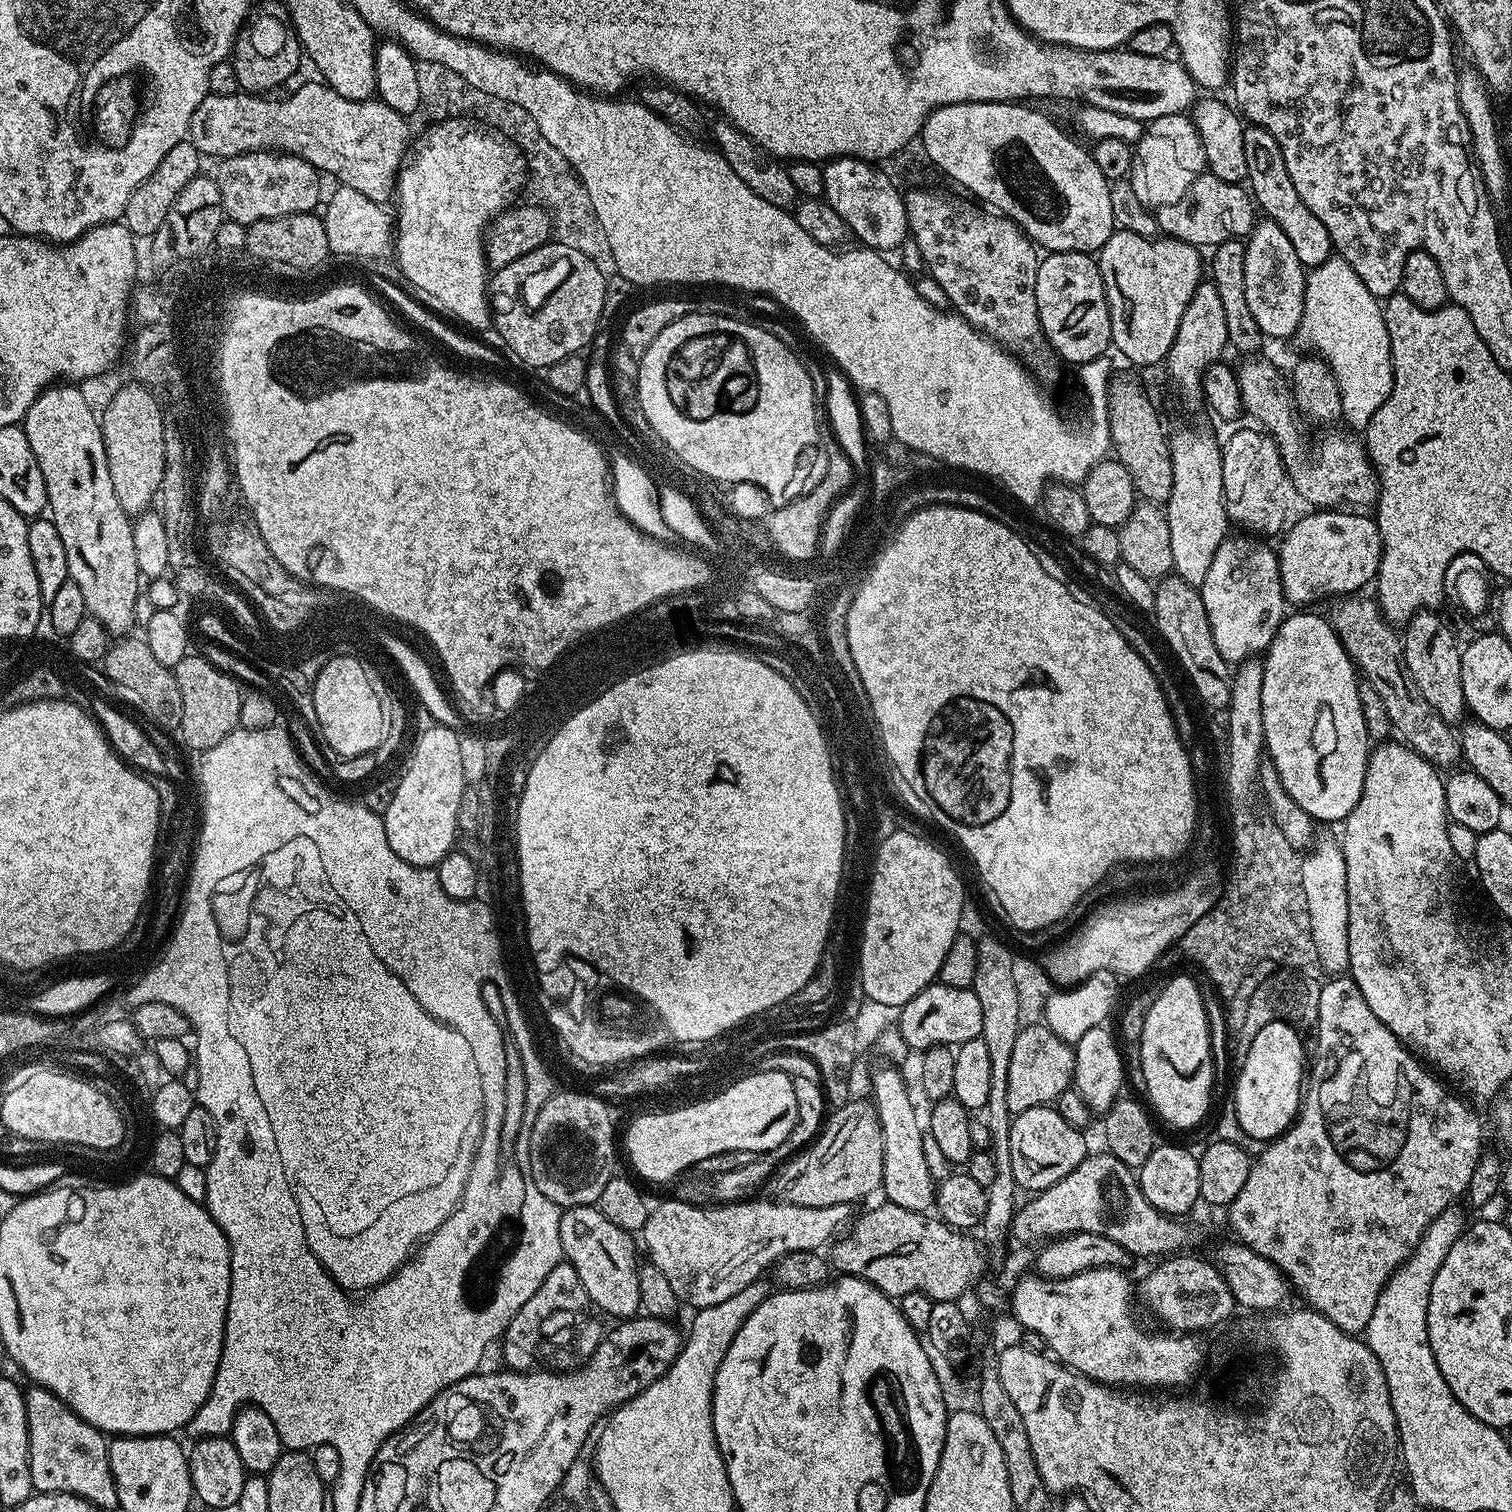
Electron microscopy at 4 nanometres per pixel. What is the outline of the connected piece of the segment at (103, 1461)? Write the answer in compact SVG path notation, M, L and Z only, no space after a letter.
M32 1386L25 1391L28 1415L28 1461L36 1492L65 1492L89 1500L97 1510L117 1507L116 1487L108 1461L109 1441L86 1422L62 1398L50 1390Z

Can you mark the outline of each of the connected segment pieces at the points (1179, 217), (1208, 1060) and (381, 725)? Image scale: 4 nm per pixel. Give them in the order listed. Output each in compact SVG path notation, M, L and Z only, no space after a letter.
M1201 174L1188 187L1188 191L1174 204L1163 204L1155 209L1157 229L1165 237L1181 240L1187 244L1195 244L1197 248L1204 250L1209 246L1215 246L1227 240L1238 240L1247 237L1248 233L1258 223L1258 208L1251 195L1241 185L1222 182L1222 178L1211 174Z
M1176 976L1169 982L1165 988L1161 987L1158 991L1153 1005L1150 1006L1149 1013L1146 1014L1145 1025L1142 1026L1142 1036L1138 1043L1140 1049L1140 1072L1144 1075L1144 1088L1148 1091L1147 1103L1153 1108L1156 1107L1156 1112L1168 1124L1173 1124L1176 1128L1192 1128L1195 1124L1200 1124L1204 1120L1204 1115L1208 1112L1208 1103L1212 1100L1212 1032L1208 1029L1208 1012L1204 1009L1204 996L1200 993L1200 988L1188 976Z
M355 655L333 656L318 669L316 681L312 680L310 684L310 703L318 729L340 758L375 753L385 735L385 705L382 700L380 704L380 696L358 660Z

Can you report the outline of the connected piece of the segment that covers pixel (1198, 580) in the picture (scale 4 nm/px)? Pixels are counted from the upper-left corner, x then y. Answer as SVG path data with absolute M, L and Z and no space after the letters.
M1180 428L1171 433L1174 486L1166 505L1170 526L1170 551L1174 553L1172 572L1190 586L1199 588L1206 582L1210 562L1218 546L1229 535L1230 521L1225 508L1222 486L1221 441L1204 428Z

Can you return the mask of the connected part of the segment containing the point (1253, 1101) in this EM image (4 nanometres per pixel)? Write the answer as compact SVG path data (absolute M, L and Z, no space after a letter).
M1282 1021L1270 1022L1254 1034L1246 1058L1239 1061L1240 1073L1236 1076L1236 1093L1230 1096L1230 1102L1236 1107L1238 1125L1252 1139L1271 1142L1284 1135L1292 1127L1302 1107L1302 1085L1306 1080L1306 1060L1304 1064L1304 1044L1300 1041L1301 1033L1290 1024Z

